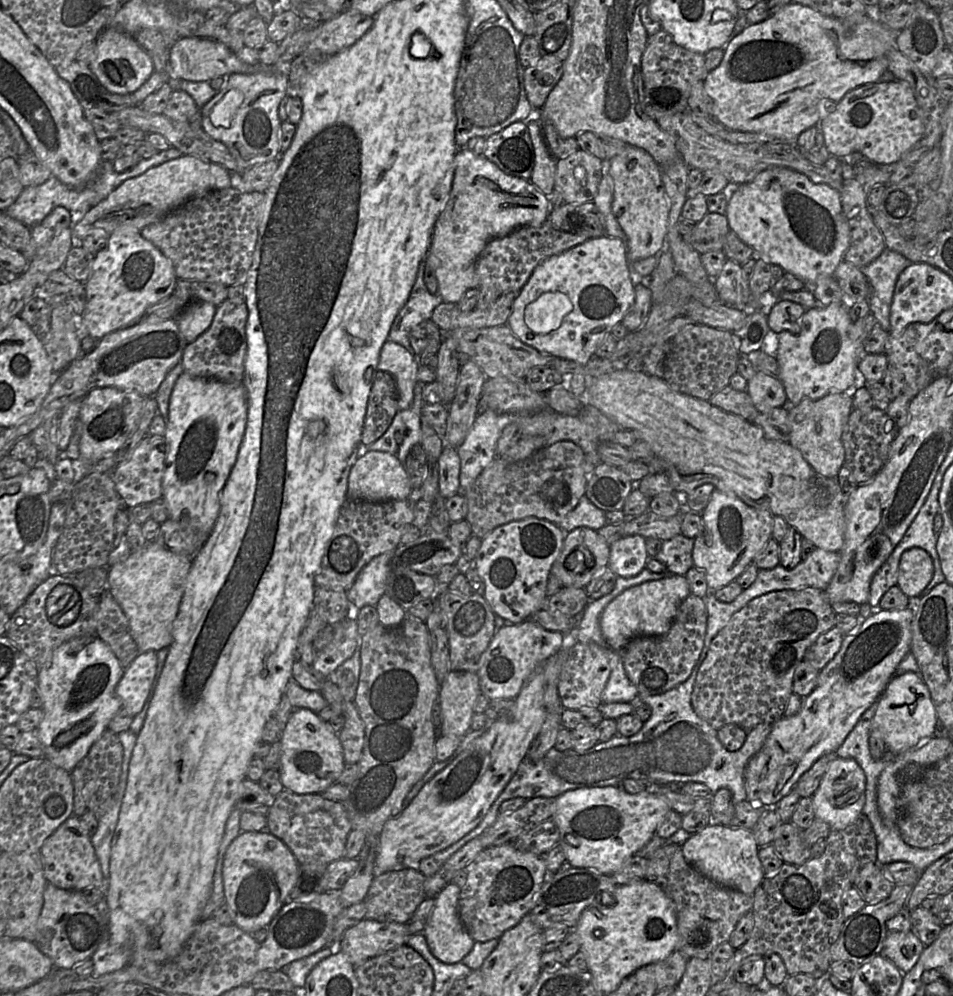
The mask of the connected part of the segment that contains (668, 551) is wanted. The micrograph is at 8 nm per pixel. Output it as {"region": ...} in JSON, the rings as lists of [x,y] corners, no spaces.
{"region":[[[682,533],[663,541],[661,551],[655,557],[671,574],[685,575],[694,566],[692,551],[694,539]]]}

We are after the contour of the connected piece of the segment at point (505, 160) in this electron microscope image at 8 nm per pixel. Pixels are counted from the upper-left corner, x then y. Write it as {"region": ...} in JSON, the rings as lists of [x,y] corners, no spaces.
{"region":[[[514,122],[487,137],[484,157],[507,174],[530,180],[535,153],[527,122]]]}

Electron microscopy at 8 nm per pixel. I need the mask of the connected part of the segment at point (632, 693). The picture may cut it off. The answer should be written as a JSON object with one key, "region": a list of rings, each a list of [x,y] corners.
{"region":[[[610,650],[611,674],[602,693],[603,703],[629,702],[638,694],[637,687],[629,680],[620,652]]]}

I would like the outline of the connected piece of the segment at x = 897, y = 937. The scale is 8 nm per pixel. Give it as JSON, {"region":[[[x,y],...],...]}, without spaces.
{"region":[[[888,931],[882,955],[897,966],[902,973],[907,973],[916,965],[924,948],[925,945],[914,931]]]}

